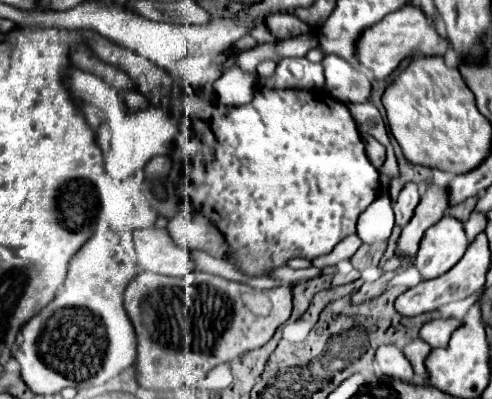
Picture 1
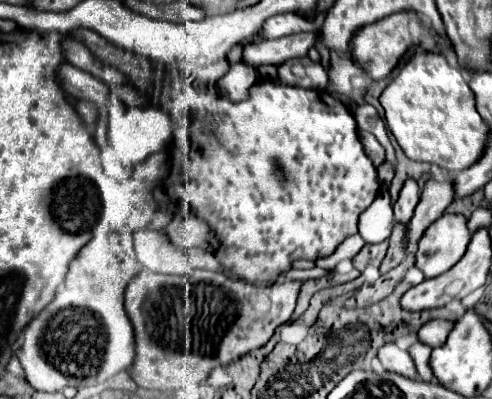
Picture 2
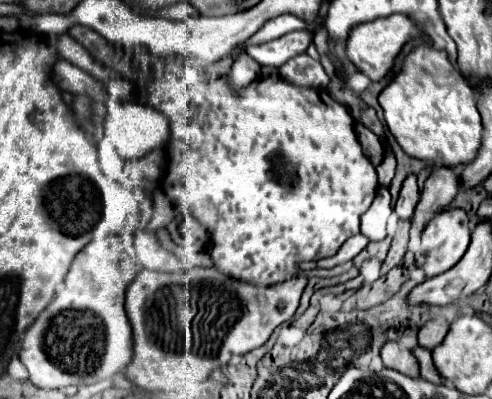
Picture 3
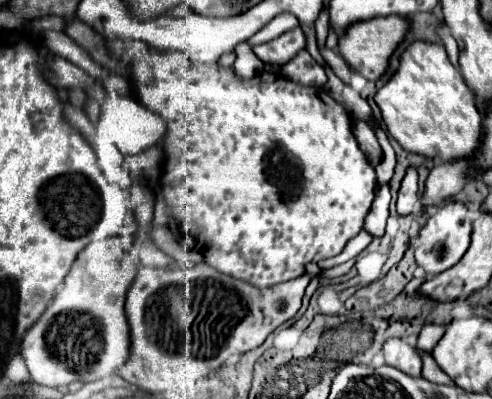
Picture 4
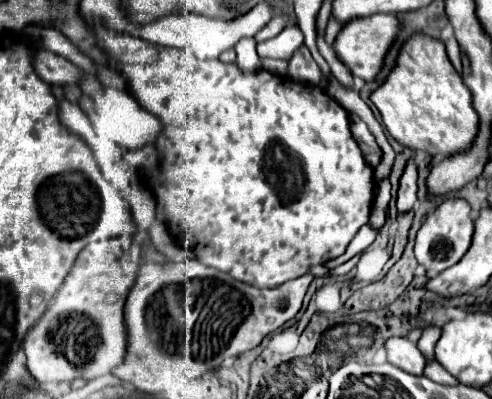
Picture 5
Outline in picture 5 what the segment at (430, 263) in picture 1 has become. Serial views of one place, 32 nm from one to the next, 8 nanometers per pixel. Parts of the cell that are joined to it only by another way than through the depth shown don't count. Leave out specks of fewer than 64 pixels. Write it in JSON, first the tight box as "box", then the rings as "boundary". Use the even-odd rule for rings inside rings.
{"box":[414,196,474,276],"boundary":[[[446,196],[440,206],[434,208],[432,214],[426,216],[424,224],[416,232],[414,240],[414,252],[418,264],[422,264],[428,272],[428,276],[438,276],[446,268],[454,266],[470,248],[470,240],[474,234],[474,220],[470,216],[470,204],[464,198]]]}

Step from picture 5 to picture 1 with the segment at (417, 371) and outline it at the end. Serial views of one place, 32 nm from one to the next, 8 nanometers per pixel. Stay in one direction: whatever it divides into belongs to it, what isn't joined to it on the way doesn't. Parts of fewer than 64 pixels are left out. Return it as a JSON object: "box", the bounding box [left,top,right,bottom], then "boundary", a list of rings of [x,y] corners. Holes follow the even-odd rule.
{"box":[376,344,414,380],"boundary":[[[394,344],[380,346],[376,350],[376,360],[378,360],[378,364],[386,376],[396,376],[400,380],[412,380],[412,376],[414,376],[410,360]]]}

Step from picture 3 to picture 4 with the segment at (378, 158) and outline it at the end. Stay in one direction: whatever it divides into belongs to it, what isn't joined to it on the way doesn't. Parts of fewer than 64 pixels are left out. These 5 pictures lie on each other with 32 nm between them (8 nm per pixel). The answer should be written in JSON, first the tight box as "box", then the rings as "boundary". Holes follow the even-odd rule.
{"box":[354,120,382,166],"boundary":[[[354,120],[354,136],[360,144],[360,150],[364,152],[364,156],[368,158],[368,162],[372,166],[376,166],[382,160],[382,148],[374,136],[374,132],[370,130],[370,126],[362,120]]]}

